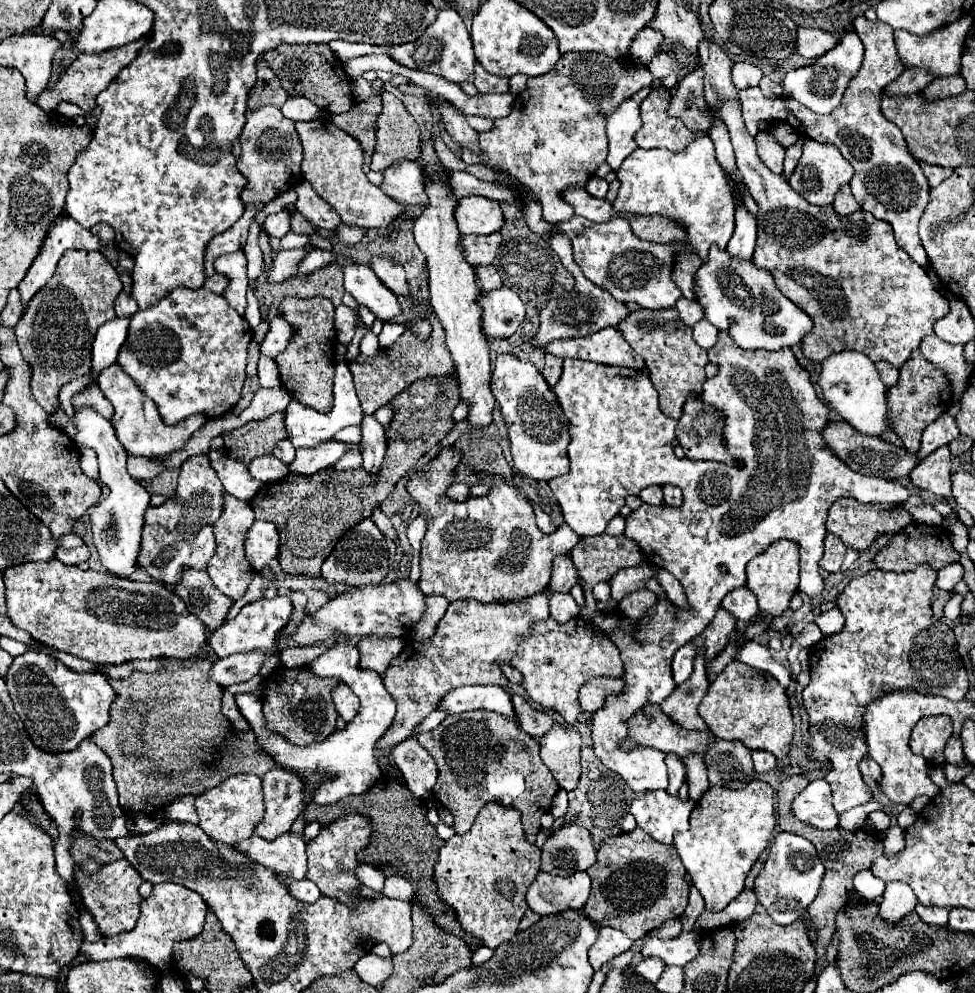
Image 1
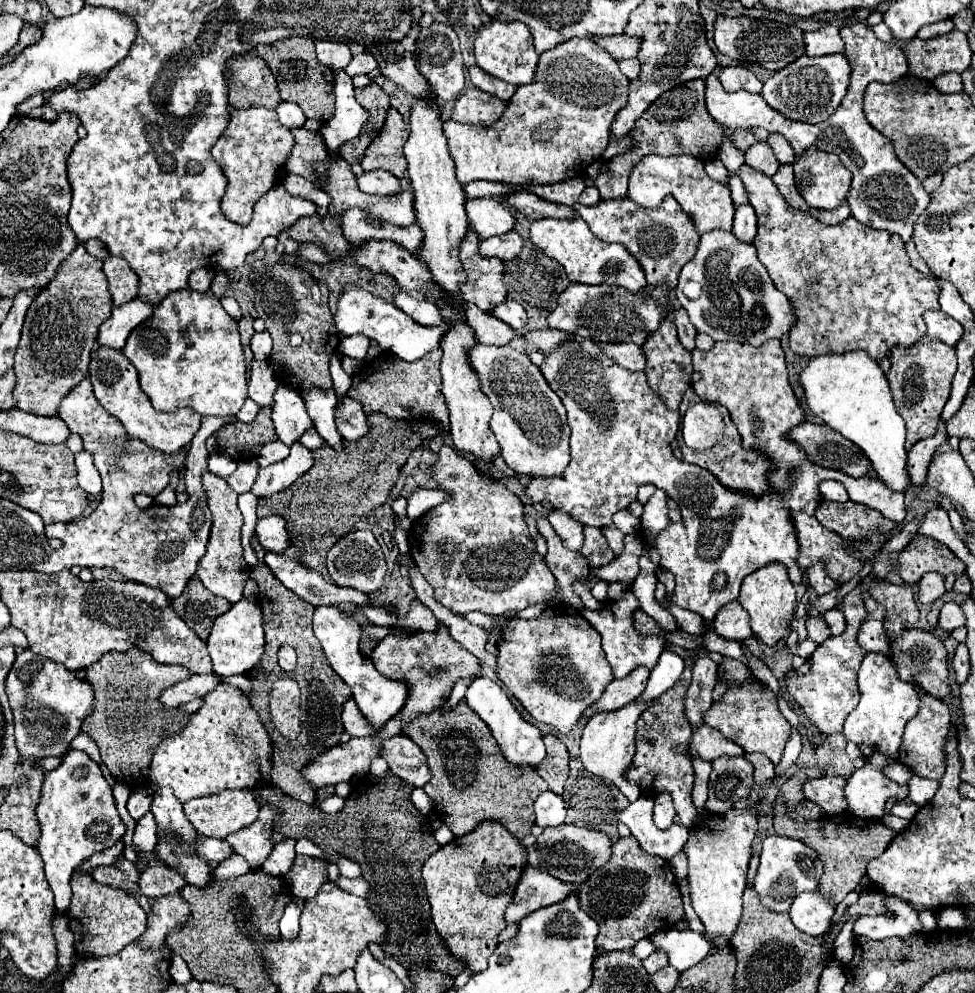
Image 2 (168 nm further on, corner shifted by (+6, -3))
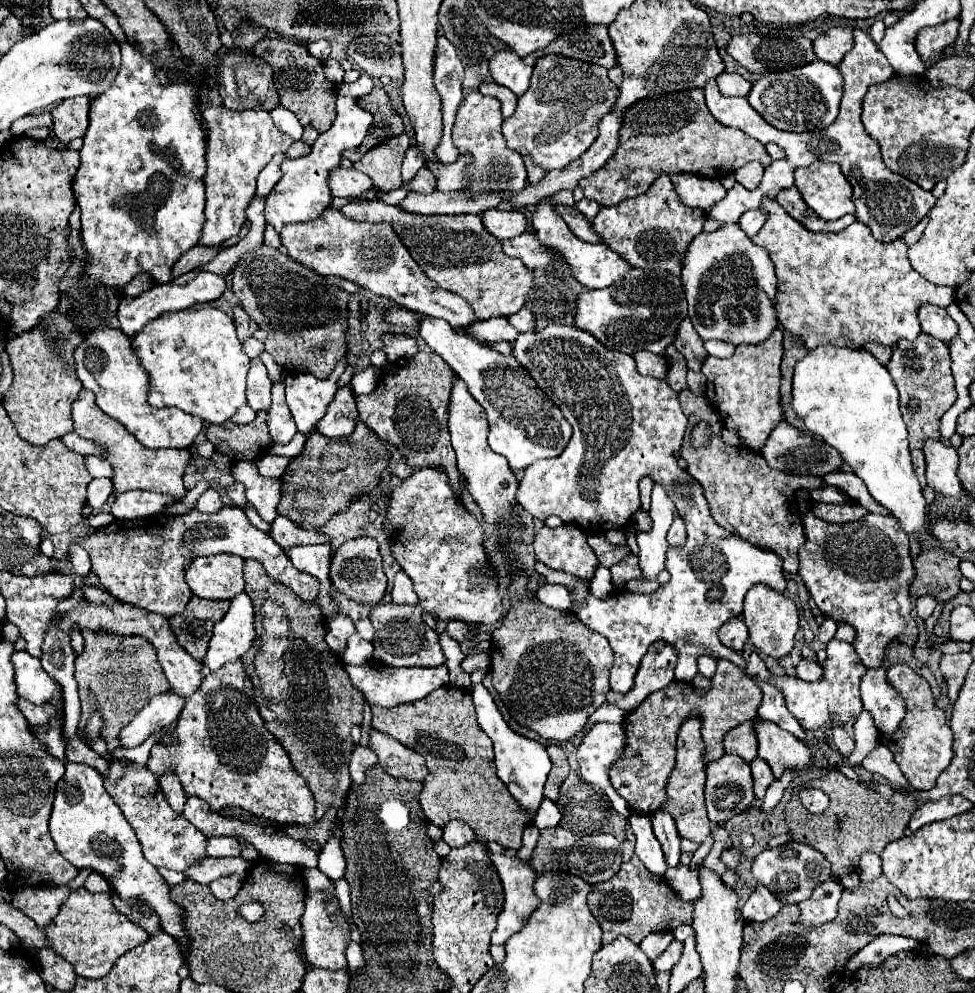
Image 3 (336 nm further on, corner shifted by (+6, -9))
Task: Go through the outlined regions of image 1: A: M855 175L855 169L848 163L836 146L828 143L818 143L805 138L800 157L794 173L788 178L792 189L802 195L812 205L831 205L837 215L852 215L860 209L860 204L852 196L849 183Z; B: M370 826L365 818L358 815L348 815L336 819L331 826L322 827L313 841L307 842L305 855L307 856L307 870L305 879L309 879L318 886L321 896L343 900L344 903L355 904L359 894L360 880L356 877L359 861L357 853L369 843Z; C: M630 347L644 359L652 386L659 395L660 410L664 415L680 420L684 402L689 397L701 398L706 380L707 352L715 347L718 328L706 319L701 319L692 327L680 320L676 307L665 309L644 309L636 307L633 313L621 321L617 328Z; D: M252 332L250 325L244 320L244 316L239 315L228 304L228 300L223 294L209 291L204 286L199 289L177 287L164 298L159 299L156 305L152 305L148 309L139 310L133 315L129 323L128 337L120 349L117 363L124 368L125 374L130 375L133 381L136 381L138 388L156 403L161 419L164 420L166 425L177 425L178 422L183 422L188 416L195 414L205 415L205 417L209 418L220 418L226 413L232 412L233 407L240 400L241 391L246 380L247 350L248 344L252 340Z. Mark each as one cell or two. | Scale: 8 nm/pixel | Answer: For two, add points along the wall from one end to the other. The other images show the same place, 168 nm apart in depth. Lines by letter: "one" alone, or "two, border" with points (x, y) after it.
A: two, border (848, 184), (844, 184), (835, 193), (831, 206)
B: one
C: two, border (692, 327), (693, 340), (707, 351)
D: one

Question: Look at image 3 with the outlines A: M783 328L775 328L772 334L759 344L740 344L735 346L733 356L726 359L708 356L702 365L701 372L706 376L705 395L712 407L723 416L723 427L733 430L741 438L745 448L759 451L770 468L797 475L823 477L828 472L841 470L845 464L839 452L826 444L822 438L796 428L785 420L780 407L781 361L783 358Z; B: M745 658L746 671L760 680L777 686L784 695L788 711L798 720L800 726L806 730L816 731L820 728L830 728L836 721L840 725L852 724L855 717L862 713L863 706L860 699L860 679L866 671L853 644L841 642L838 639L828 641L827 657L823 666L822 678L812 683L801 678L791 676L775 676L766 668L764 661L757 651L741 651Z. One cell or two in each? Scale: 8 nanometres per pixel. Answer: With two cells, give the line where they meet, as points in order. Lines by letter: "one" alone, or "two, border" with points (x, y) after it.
A: two, border (784, 420), (782, 419), (769, 432), (759, 451)
B: one

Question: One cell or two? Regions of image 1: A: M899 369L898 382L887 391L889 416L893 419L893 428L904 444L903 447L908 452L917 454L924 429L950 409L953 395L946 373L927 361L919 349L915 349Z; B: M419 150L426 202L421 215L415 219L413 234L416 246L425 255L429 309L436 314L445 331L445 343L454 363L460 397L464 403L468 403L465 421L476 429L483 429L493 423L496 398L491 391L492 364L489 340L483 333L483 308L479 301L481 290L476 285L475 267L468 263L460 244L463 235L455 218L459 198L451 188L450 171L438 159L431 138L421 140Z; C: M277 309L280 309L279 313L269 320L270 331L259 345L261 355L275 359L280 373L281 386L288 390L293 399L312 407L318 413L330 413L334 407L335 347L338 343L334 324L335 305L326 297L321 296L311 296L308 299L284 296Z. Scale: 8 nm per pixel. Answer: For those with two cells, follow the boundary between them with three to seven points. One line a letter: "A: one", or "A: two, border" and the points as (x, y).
A: one
B: one
C: two, border (277, 314), (292, 329), (292, 333), (287, 344), (275, 358)

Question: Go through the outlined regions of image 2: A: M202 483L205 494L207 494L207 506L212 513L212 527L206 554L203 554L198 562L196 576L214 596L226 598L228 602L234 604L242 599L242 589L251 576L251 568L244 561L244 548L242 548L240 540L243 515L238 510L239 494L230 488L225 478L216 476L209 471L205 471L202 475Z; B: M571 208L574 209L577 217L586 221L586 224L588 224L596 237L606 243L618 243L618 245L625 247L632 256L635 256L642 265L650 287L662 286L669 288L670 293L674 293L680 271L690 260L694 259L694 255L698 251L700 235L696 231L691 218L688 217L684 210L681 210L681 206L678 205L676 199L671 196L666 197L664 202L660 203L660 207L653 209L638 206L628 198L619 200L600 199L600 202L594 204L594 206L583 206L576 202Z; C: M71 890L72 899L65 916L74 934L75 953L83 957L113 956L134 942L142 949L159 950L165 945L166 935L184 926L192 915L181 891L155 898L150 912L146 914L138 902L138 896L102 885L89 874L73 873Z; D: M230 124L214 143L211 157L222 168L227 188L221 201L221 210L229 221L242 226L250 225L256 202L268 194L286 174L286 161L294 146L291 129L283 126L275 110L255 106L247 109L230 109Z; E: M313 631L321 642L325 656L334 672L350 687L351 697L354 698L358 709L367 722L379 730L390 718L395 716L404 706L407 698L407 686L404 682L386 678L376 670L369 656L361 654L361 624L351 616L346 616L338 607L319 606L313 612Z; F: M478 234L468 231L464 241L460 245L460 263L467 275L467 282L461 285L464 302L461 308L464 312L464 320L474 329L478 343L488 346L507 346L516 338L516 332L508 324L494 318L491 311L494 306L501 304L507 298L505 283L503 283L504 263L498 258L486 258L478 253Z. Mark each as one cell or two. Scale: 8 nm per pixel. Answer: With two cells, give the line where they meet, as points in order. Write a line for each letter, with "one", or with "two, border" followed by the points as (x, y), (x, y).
A: one
B: one
C: two, border (147, 914), (145, 930), (135, 941)
D: one
E: one
F: two, border (464, 302), (473, 302), (484, 311), (490, 313)

